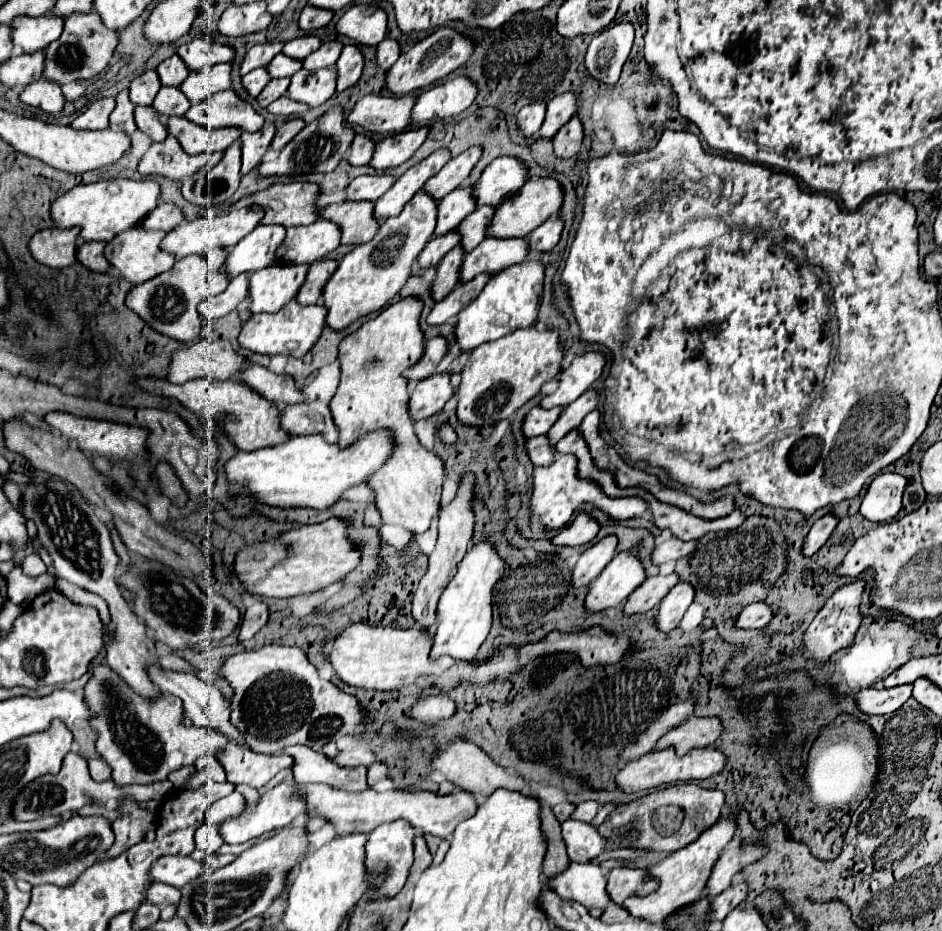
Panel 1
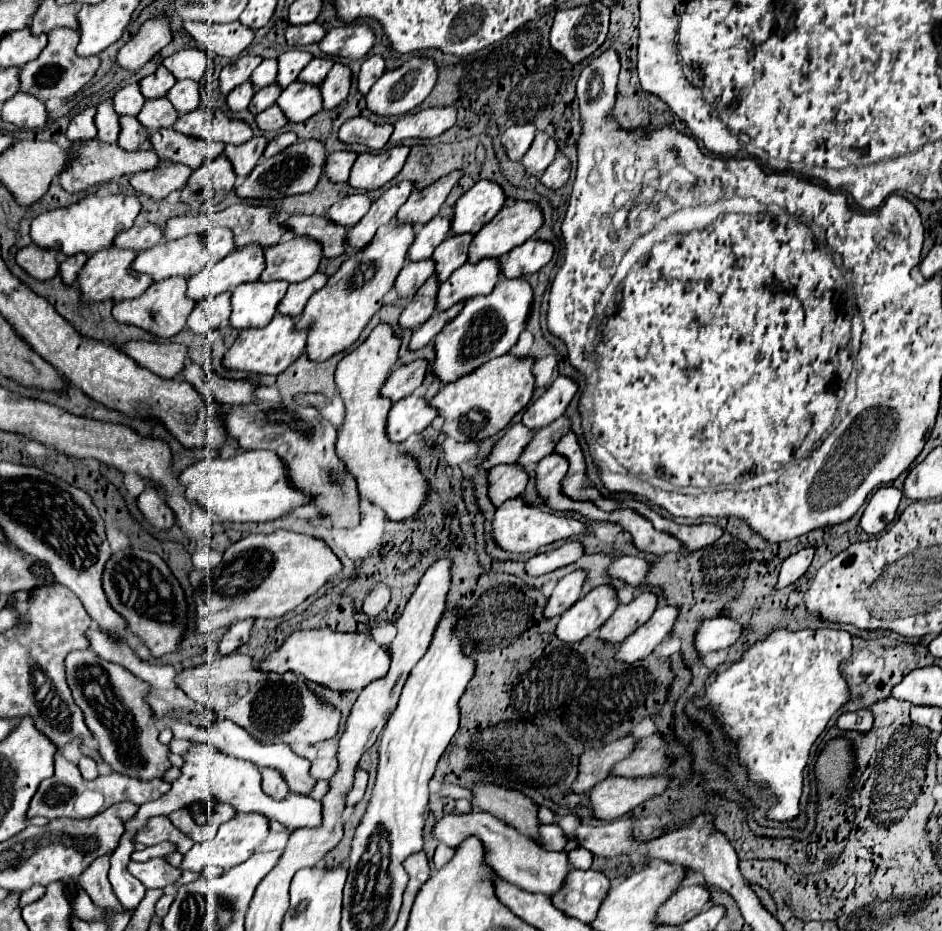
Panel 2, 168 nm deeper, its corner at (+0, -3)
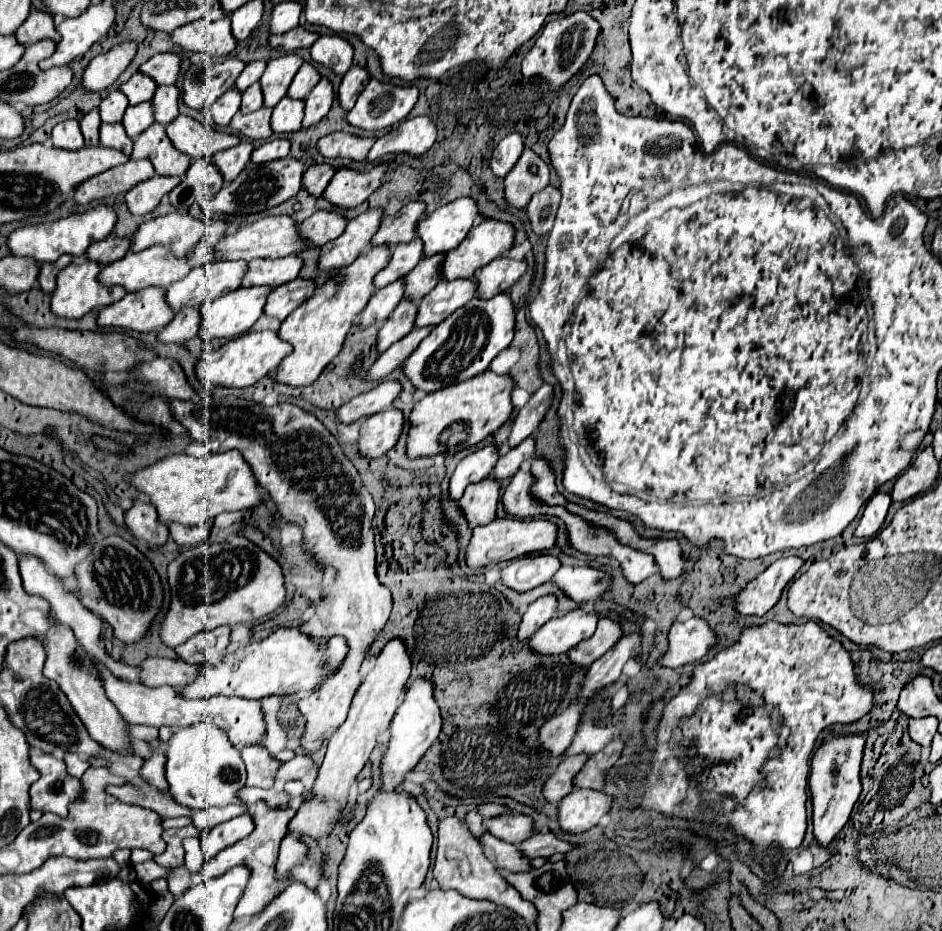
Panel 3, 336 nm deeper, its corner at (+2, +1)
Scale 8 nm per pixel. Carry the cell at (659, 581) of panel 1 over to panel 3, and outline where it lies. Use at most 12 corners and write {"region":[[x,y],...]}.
{"region":[[600,618],[596,632],[576,644],[568,656],[590,666],[622,636],[620,622]]}

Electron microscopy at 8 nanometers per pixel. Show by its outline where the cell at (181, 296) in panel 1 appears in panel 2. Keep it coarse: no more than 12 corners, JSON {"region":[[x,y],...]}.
{"region":[[186,278],[152,284],[114,304],[116,322],[158,338],[186,326],[194,300]]}

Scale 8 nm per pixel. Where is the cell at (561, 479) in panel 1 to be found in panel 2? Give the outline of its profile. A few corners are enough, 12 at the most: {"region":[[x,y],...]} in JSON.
{"region":[[506,500],[490,534],[498,548],[536,552],[586,526]]}

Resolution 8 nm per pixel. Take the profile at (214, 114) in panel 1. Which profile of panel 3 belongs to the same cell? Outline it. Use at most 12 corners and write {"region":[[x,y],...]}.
{"region":[[184,114],[166,126],[178,150],[192,158],[240,144],[236,134]]}

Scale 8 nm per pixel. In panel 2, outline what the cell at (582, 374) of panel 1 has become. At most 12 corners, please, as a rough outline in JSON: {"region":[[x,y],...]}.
{"region":[[558,376],[524,410],[530,430],[552,424],[566,412],[578,386]]}

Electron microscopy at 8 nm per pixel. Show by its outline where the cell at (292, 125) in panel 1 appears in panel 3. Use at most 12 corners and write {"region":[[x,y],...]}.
{"region":[[276,138],[254,148],[252,162],[264,164],[290,154],[290,140]]}

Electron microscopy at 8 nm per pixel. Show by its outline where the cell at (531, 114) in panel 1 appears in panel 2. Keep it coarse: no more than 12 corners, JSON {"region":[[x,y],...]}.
{"region":[[534,124],[510,126],[502,146],[512,162],[518,162],[536,136]]}

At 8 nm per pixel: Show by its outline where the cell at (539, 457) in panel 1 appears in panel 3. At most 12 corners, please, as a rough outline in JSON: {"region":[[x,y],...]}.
{"region":[[488,476],[460,498],[470,526],[496,518],[500,480]]}

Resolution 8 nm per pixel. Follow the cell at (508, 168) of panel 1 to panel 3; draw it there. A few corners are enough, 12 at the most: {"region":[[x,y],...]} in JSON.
{"region":[[468,196],[424,216],[424,256],[454,250],[476,224]]}

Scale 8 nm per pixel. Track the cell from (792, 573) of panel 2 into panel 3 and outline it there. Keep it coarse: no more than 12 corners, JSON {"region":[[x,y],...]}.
{"region":[[770,564],[738,596],[738,612],[764,616],[804,564]]}

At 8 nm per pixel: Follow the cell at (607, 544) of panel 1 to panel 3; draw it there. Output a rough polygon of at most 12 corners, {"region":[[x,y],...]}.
{"region":[[538,598],[522,614],[520,640],[558,616],[558,598]]}

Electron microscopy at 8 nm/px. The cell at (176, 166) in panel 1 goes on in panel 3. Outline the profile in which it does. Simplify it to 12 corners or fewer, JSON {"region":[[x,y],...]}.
{"region":[[158,174],[126,192],[130,212],[152,212],[178,176]]}

